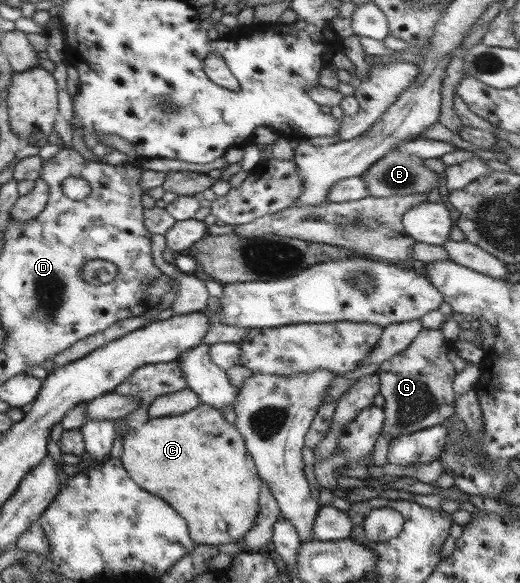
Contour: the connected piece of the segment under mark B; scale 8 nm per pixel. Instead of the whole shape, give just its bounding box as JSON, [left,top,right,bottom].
[362,150,438,197]

